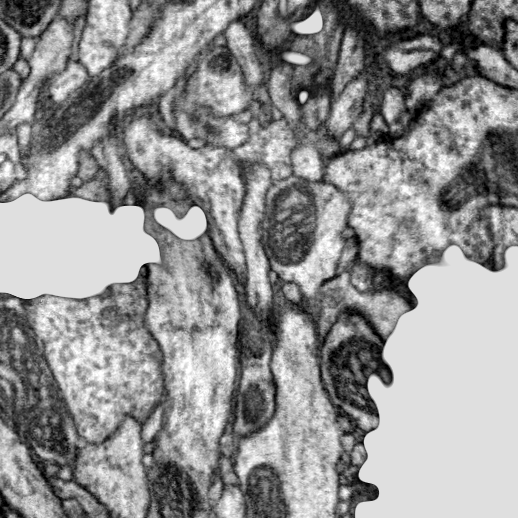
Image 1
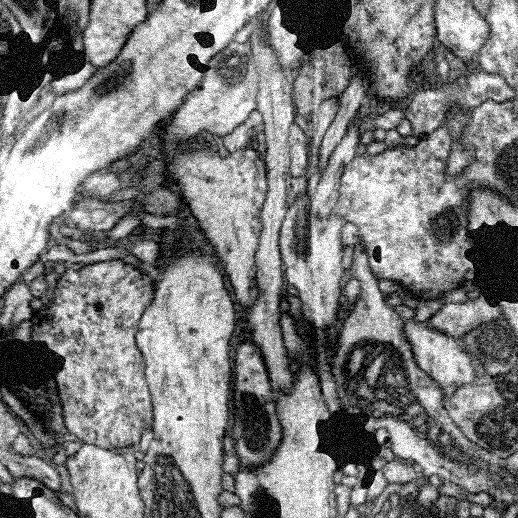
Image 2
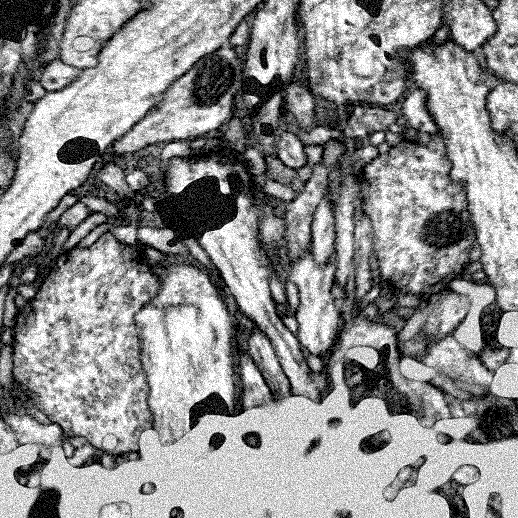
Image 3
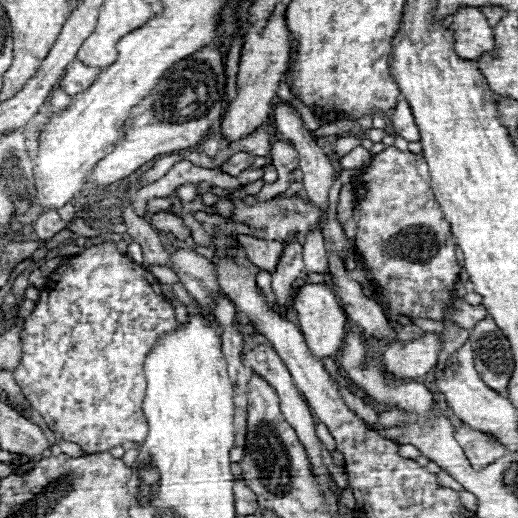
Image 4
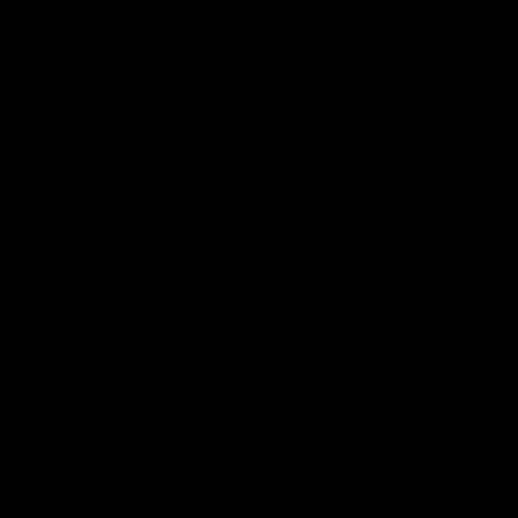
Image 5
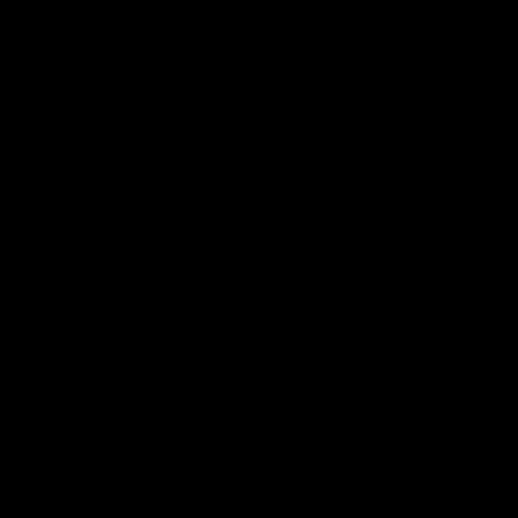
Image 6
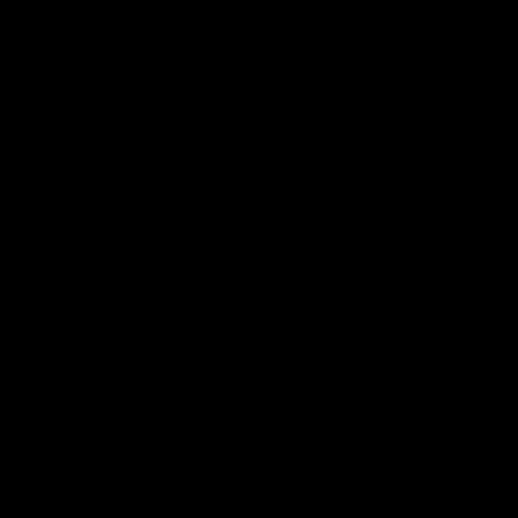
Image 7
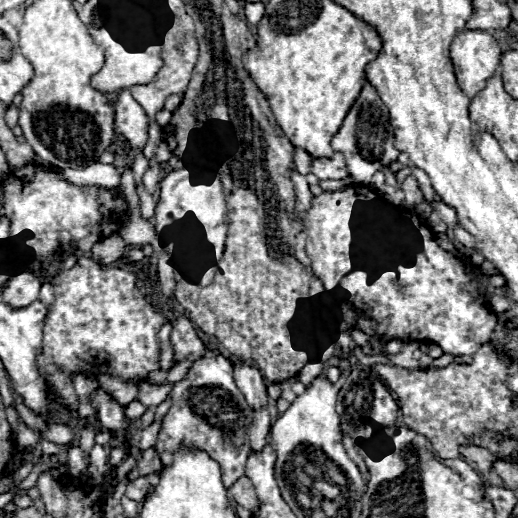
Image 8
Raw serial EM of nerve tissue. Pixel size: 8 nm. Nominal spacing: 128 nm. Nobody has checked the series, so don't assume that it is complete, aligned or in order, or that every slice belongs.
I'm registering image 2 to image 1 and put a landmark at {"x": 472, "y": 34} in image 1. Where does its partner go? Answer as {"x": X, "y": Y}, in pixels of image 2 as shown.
{"x": 482, "y": 57}

